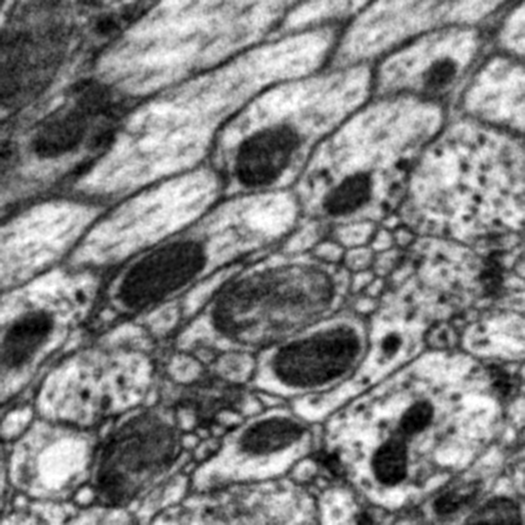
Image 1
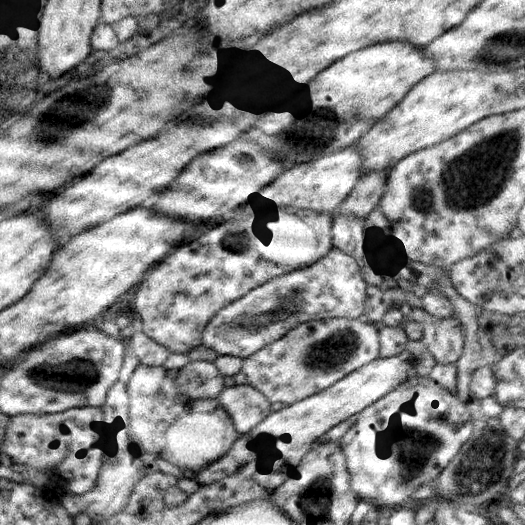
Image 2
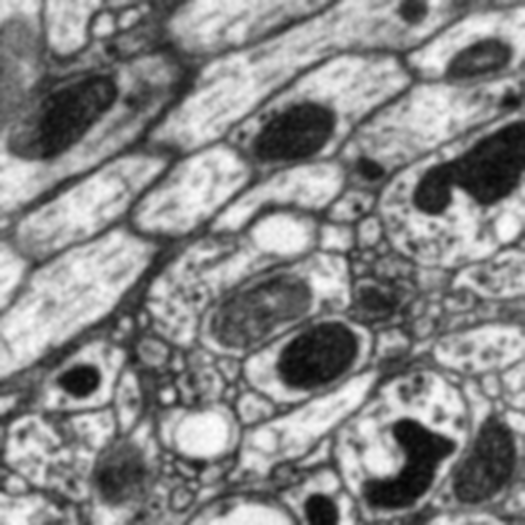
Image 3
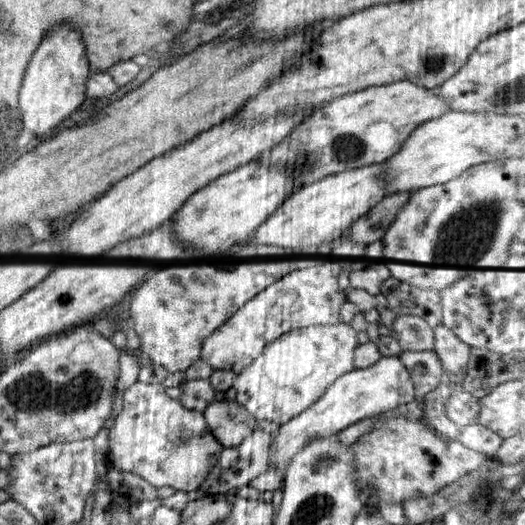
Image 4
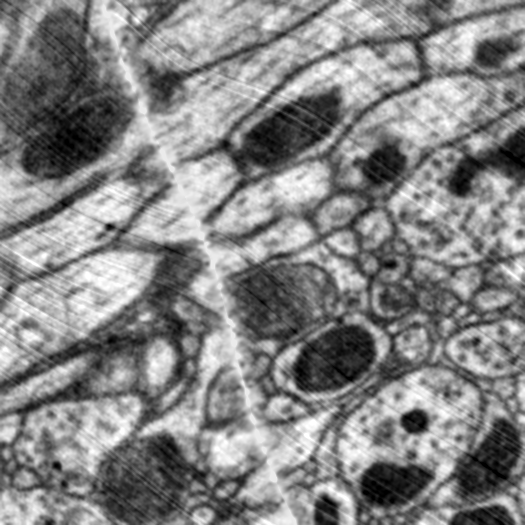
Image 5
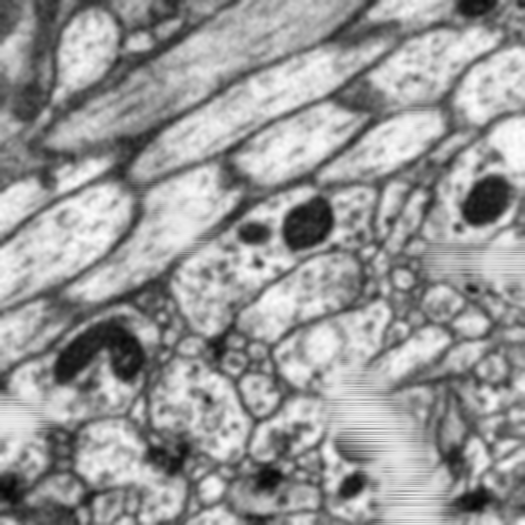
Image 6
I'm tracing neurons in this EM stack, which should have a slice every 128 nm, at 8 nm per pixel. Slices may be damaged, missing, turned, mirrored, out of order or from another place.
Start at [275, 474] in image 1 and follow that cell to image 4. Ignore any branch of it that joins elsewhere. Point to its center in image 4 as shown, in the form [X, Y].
[365, 394]

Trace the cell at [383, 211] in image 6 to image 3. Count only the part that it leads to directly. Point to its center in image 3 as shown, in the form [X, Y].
[334, 239]

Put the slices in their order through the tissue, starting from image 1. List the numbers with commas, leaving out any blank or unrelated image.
1, 5, 3, 2, 4, 6

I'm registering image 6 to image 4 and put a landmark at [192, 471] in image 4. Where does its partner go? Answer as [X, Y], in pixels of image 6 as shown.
[233, 445]

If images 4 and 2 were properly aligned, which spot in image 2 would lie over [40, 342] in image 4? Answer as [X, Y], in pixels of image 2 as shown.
[48, 328]

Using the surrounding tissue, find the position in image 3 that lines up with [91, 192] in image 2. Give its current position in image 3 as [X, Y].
[91, 191]

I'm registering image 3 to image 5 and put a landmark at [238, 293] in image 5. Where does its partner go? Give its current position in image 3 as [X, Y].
[212, 312]

